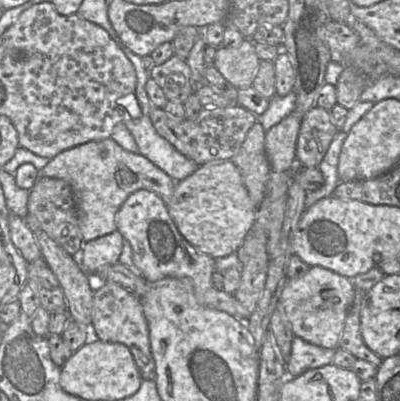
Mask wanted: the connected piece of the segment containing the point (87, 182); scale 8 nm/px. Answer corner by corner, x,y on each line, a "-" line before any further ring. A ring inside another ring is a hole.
111,137
89,141
60,152
38,170
38,177
62,179
71,186
84,242
117,230
116,214
133,192
140,189
152,191
168,205
176,182
146,157
126,151

